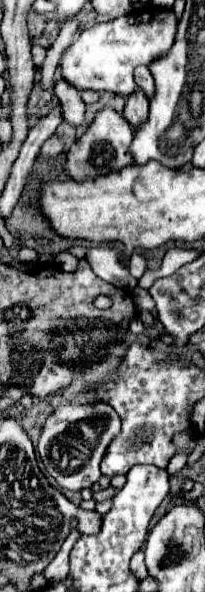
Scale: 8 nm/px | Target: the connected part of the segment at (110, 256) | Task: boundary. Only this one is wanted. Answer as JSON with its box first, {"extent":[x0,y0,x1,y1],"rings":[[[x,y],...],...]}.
{"extent":[87,246,137,292],"rings":[[[107,246],[91,248],[89,254],[87,254],[87,262],[91,264],[91,268],[97,276],[101,276],[105,282],[109,282],[117,288],[123,288],[123,290],[131,292],[137,286],[137,280],[119,262],[119,256]]]}

